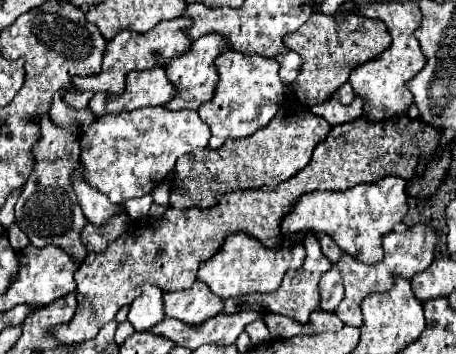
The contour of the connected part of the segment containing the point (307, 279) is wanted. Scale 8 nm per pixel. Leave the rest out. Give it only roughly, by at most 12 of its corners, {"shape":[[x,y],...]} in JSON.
{"shape":[[305,235],[303,269],[275,293],[223,299],[223,313],[271,311],[307,323],[319,305],[319,279],[333,265]]}

